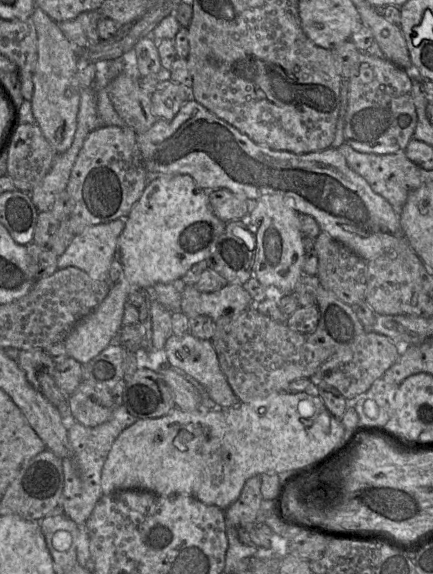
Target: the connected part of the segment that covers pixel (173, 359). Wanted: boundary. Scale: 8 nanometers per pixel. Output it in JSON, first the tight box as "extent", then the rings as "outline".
{"extent":[164,332,241,408],"outline":[[[189,332],[182,336],[171,335],[166,341],[164,351],[168,366],[195,378],[204,386],[210,398],[217,403],[217,405],[222,408],[230,408],[238,406],[241,403],[220,368],[217,354],[211,340],[198,339]]]}

